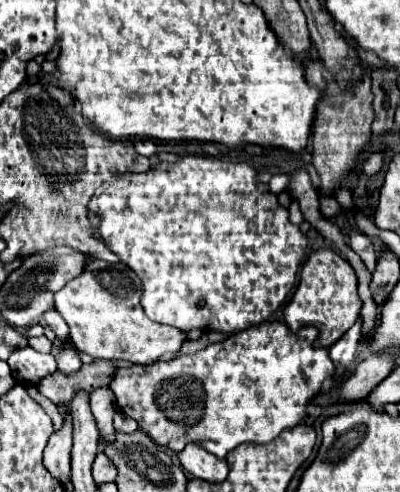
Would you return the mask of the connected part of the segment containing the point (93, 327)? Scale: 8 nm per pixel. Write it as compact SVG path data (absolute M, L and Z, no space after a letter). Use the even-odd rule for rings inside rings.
M89 260L85 262L79 276L75 276L71 282L67 282L61 290L55 292L55 310L63 316L63 320L69 324L69 336L77 350L87 352L93 358L109 358L109 360L129 360L133 364L153 364L165 354L175 354L185 334L179 332L175 326L153 322L145 316L139 304L141 294L141 280L133 276L133 272L121 264L121 262L105 262L105 260Z

